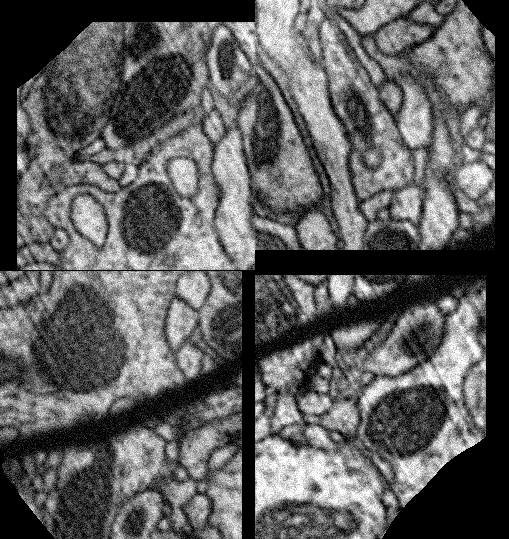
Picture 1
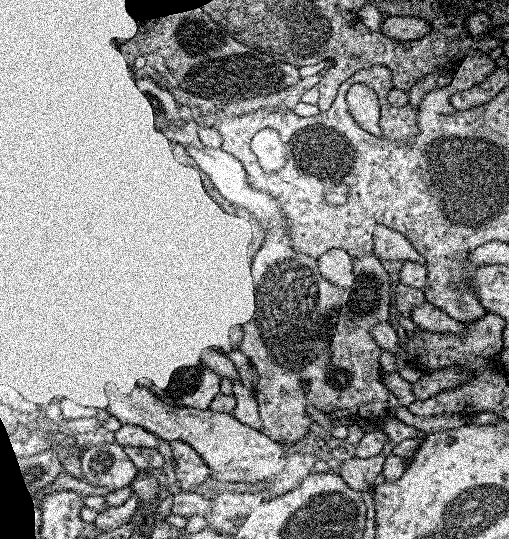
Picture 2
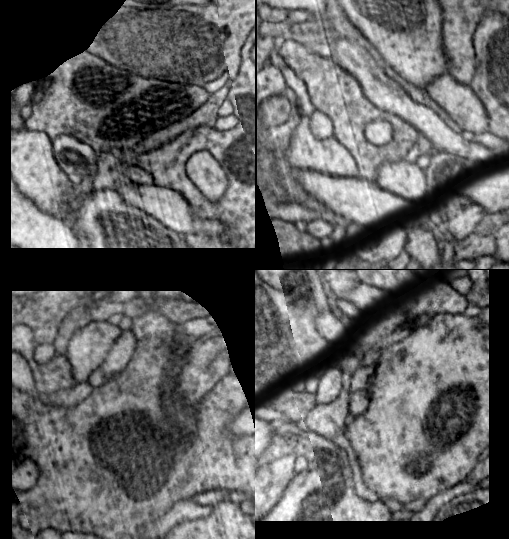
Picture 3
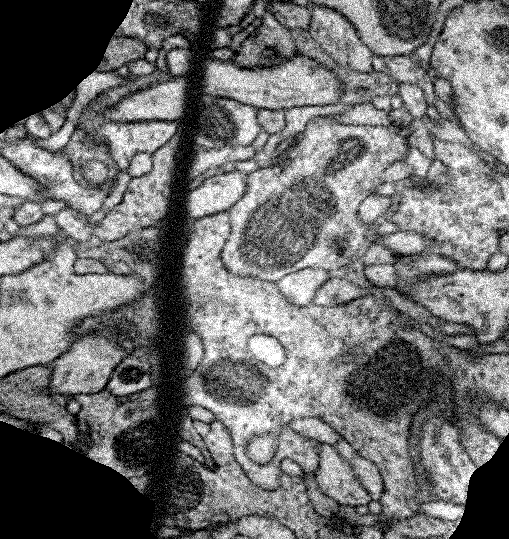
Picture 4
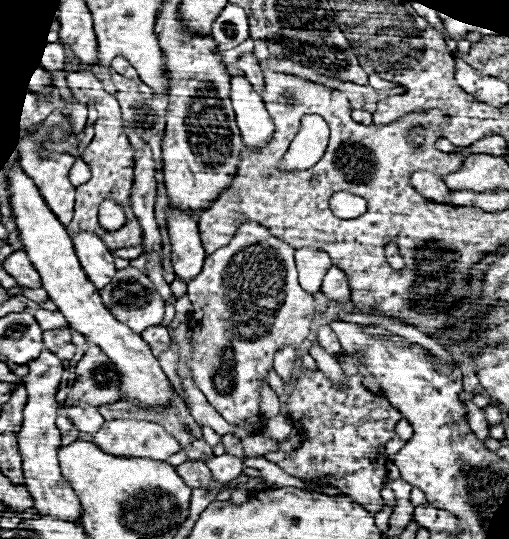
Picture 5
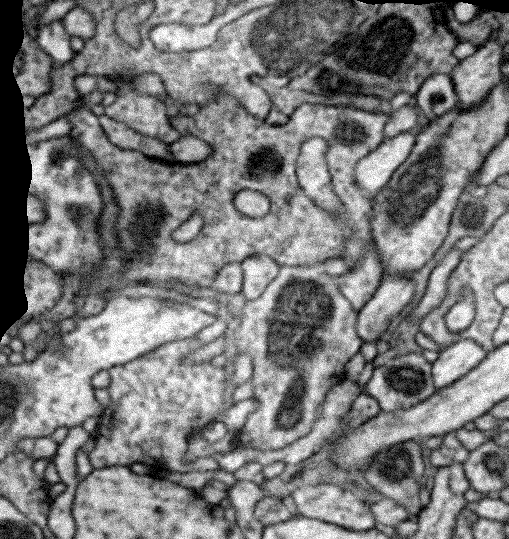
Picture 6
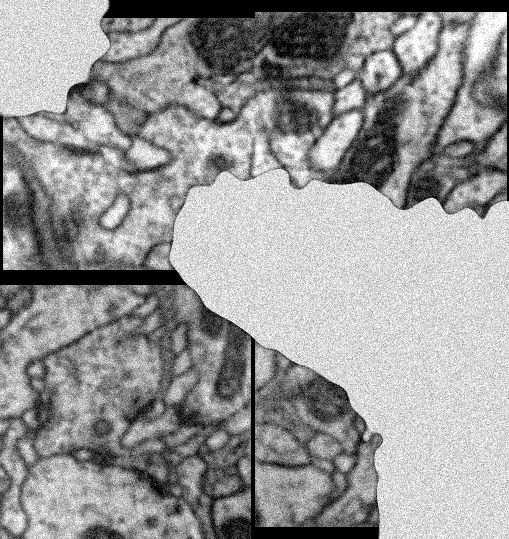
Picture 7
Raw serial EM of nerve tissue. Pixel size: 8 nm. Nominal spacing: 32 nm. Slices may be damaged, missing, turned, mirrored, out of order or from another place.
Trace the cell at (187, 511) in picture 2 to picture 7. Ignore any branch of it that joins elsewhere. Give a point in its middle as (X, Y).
(326, 448)

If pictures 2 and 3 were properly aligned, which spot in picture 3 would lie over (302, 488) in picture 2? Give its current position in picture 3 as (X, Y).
(292, 495)

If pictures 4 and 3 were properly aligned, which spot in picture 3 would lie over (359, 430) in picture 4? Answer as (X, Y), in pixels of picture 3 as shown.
(108, 400)

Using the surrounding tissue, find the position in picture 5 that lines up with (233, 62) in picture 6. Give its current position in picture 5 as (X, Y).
(426, 85)

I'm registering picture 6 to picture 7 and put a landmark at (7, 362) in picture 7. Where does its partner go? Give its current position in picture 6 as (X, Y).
(73, 369)

